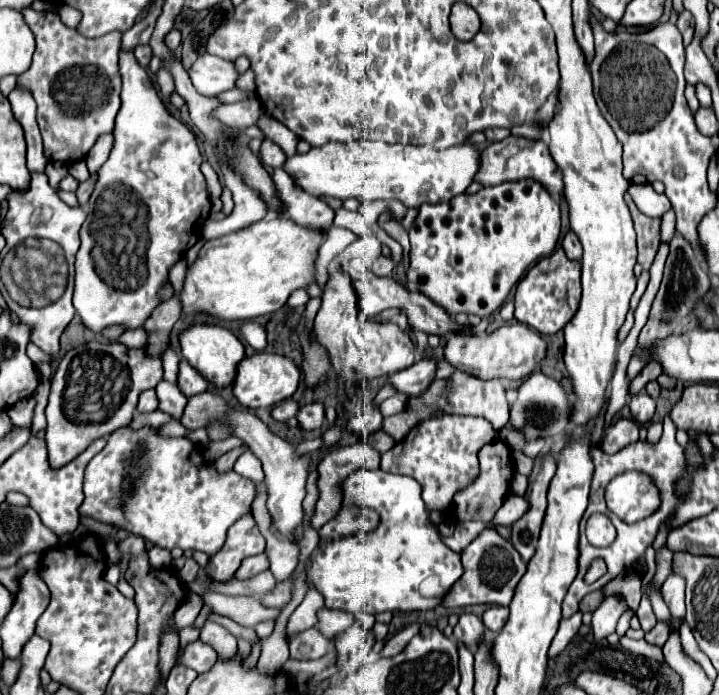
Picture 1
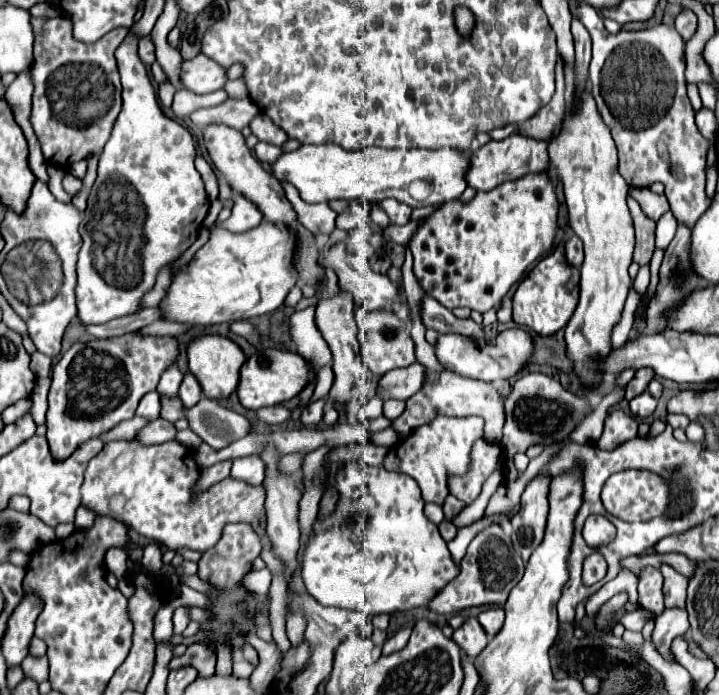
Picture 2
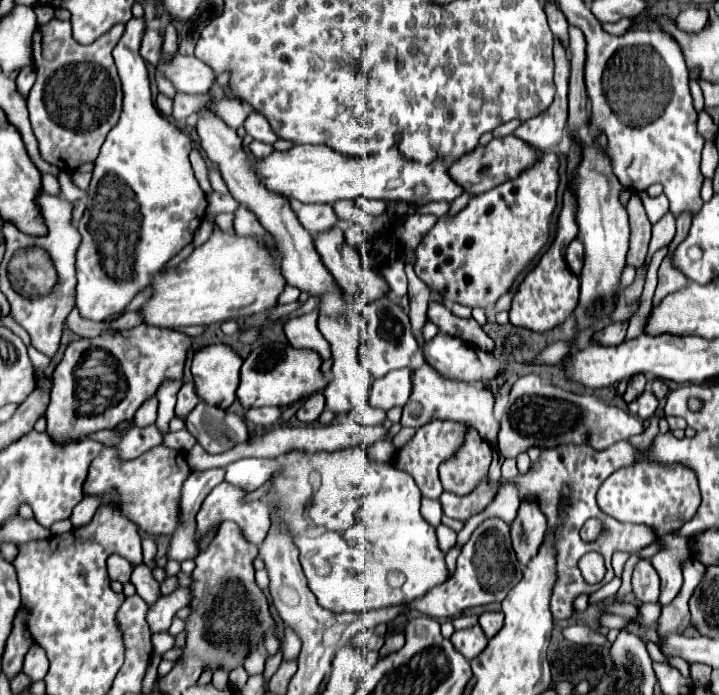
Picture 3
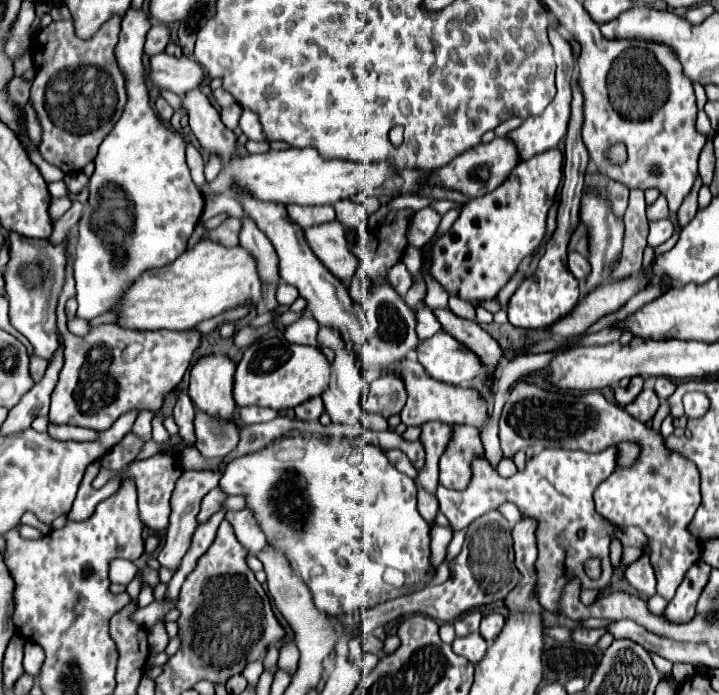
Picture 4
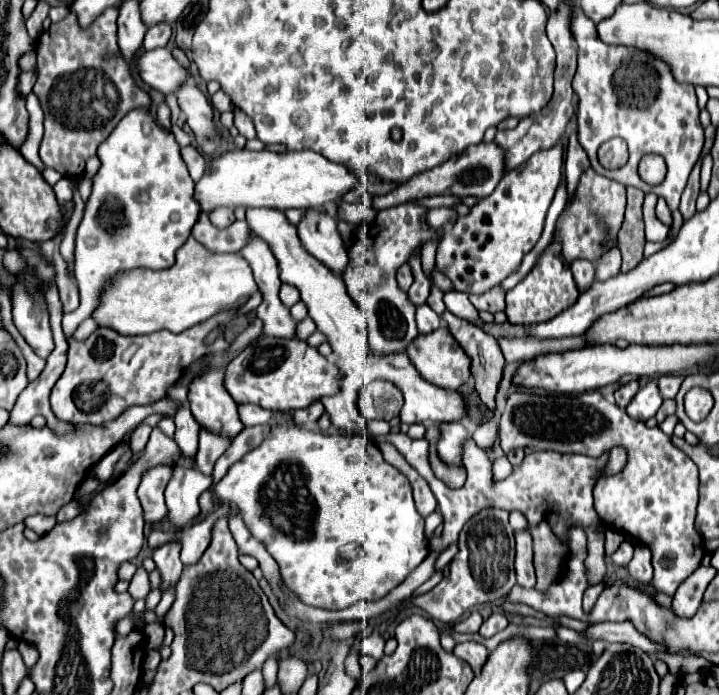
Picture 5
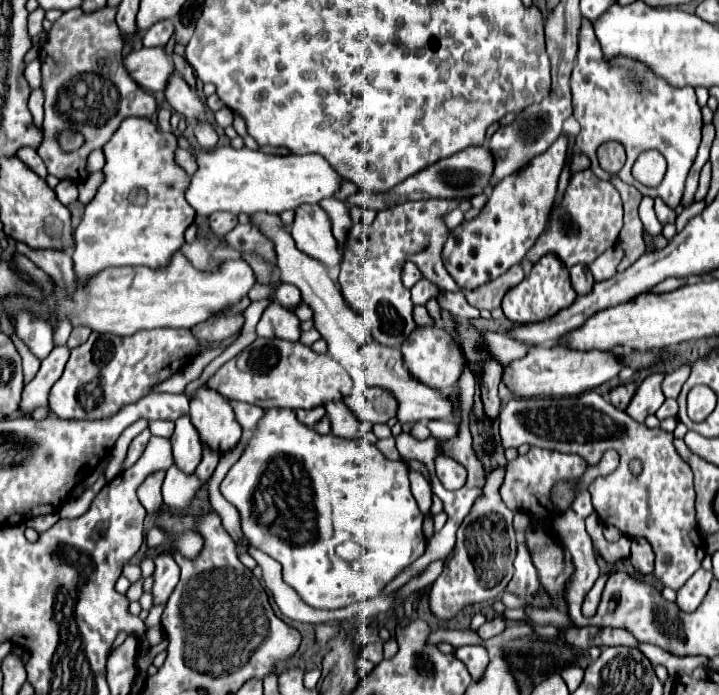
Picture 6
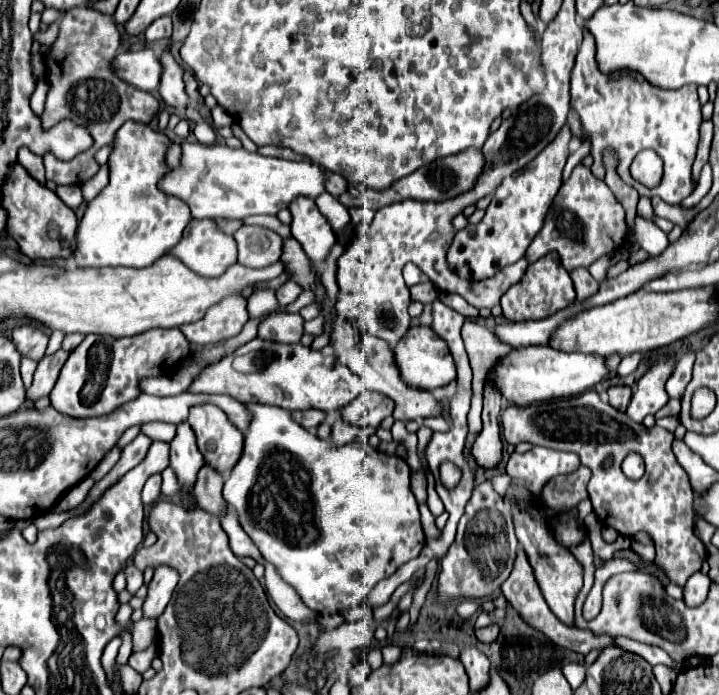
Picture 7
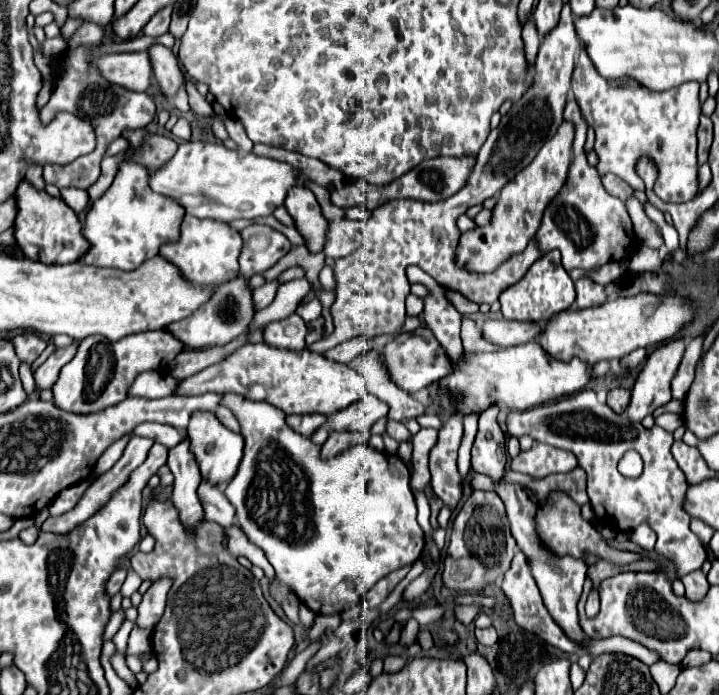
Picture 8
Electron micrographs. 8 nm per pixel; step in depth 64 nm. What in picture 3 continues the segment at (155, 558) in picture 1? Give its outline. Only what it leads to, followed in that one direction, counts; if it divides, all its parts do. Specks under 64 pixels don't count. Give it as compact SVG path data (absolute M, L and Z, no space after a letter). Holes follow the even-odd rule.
M144 538L142 540L142 548L144 548L144 564L148 568L154 568L154 556L156 556L156 542L154 542L154 538Z

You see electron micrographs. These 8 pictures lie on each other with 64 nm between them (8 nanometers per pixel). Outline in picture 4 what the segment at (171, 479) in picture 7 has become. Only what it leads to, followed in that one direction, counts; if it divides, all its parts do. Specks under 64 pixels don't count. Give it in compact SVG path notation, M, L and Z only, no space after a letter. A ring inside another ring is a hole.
M184 470L180 480L176 480L176 490L172 492L172 514L170 514L170 526L166 532L166 544L160 550L160 554L156 556L156 560L160 562L160 566L168 568L168 570L178 570L182 556L186 554L188 546L190 546L190 538L198 526L196 516L200 512L200 500L204 498L204 494L208 494L212 488L218 486L220 474L216 470Z

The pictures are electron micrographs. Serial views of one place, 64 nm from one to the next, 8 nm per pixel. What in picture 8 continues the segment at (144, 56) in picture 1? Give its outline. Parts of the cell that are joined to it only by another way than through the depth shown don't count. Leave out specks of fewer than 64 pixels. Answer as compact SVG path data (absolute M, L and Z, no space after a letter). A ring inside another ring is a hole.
M164 6L164 10L158 10L158 12L148 20L148 24L144 26L142 32L144 32L146 36L152 36L152 38L158 38L158 36L162 36L164 32L168 32L170 12L172 12L172 6Z

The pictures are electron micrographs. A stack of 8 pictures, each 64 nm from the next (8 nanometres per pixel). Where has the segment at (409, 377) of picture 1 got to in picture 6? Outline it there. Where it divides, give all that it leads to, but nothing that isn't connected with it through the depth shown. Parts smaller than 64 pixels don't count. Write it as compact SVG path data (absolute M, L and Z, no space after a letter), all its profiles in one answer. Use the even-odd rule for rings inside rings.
M366 388L364 392L346 398L346 404L360 422L370 424L388 422L388 418L394 418L398 410L396 398L382 388Z

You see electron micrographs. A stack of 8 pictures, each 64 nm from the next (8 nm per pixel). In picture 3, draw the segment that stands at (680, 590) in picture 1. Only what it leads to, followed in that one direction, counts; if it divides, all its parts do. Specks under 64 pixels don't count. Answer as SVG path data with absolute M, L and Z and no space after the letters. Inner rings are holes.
M666 464L666 478L606 478L596 494L600 510L620 522L650 526L662 550L650 558L660 574L660 602L670 604L682 588L682 562L692 556L690 538L678 536L678 530L696 514L700 506L700 490L694 470L688 466Z

